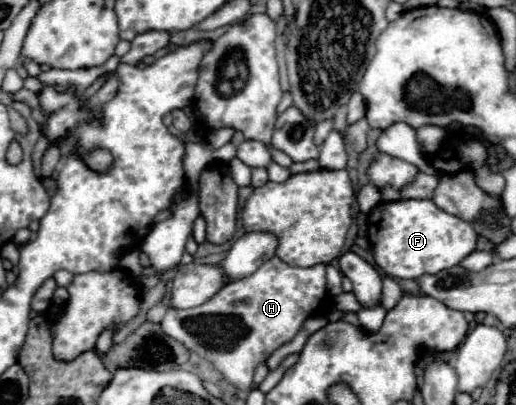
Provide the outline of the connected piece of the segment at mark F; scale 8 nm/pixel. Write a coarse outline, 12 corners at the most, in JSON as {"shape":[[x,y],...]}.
{"shape":[[431,200],[369,214],[375,264],[417,280],[475,250],[473,226]]}

